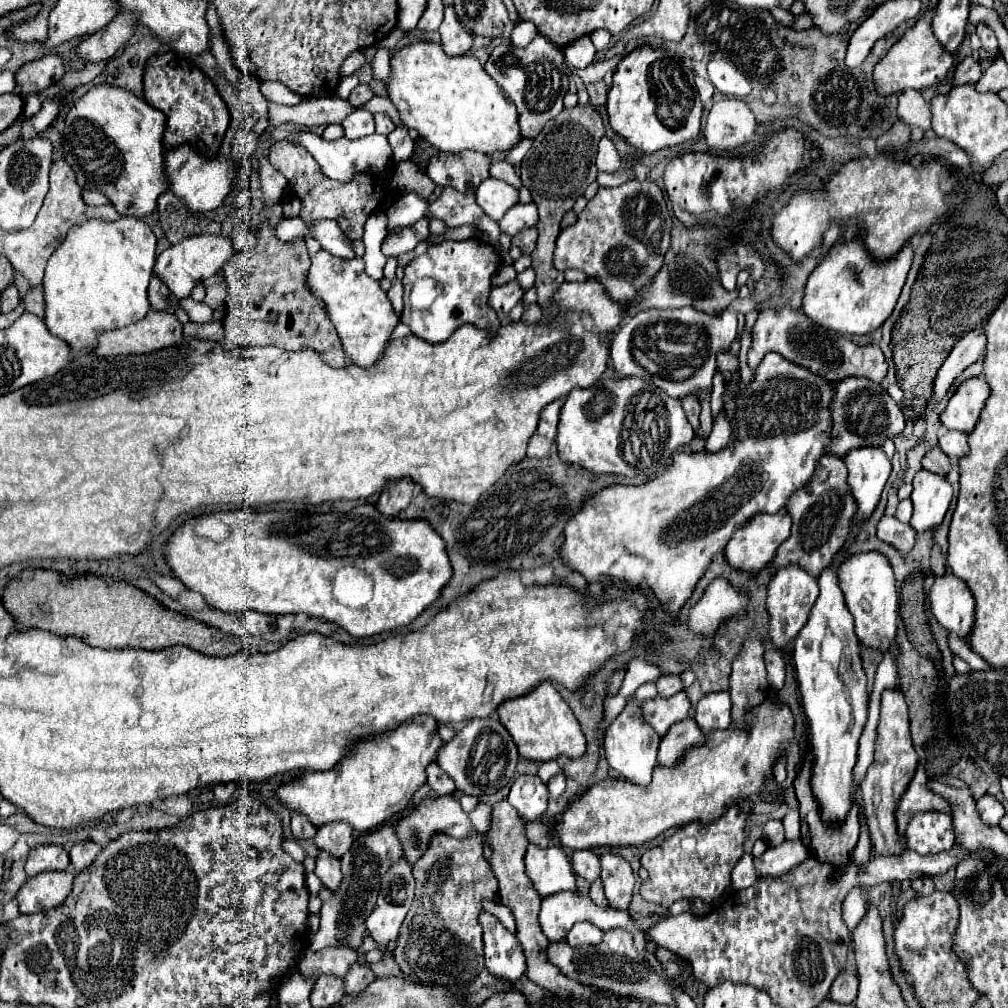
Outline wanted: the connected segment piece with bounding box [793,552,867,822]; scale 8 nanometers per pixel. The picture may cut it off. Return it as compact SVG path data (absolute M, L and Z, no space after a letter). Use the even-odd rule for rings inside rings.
M841 552L841 556L835 558L833 564L829 568L825 568L823 574L819 576L821 594L815 602L815 608L811 610L811 616L809 616L803 632L799 632L799 636L795 638L795 652L793 652L803 708L805 708L807 720L809 720L809 744L811 744L811 750L815 756L811 786L813 786L813 794L821 806L821 816L827 822L841 822L847 814L847 808L851 806L851 784L853 784L853 766L857 762L857 744L859 744L863 726L867 722L867 692L865 692L867 678L865 678L865 672L861 666L859 642L857 642L857 636L853 630L853 616L849 614L845 600L843 600L843 592L837 584L837 568L839 568L843 556L845 556L845 552ZM825 634L835 634L843 640L843 654L841 654L839 668L833 668L829 662L821 660L821 640L825 638Z

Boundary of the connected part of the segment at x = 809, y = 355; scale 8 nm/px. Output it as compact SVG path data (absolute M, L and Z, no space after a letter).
M789 302L779 308L767 308L759 312L753 324L753 344L747 352L747 366L755 372L767 352L779 352L785 360L799 364L833 384L847 376L863 376L881 382L887 374L887 360L877 344L859 346L839 332L821 328L819 324L811 322L801 310L793 310Z

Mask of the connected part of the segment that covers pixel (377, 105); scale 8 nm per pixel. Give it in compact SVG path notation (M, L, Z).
M375 95L361 108L369 110L373 114L379 112L386 113L392 118L392 121L396 126L403 124L397 108L388 97L380 97Z

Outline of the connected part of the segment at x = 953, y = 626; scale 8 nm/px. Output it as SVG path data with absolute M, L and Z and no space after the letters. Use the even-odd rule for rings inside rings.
M947 572L945 576L933 580L929 600L937 622L967 642L975 624L975 598L969 586Z

